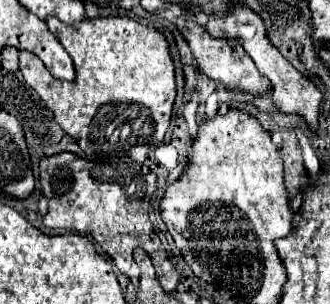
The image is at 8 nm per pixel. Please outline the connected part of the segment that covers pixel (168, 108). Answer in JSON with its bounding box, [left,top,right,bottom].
[20,16,176,164]

